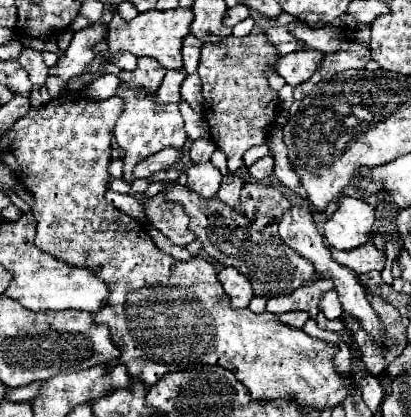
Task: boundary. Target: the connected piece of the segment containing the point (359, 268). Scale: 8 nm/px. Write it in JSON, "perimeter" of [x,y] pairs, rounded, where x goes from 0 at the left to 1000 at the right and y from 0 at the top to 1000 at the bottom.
{"perimeter":[[[903,578],[893,588],[878,588],[878,592],[849,597],[849,602],[805,597],[805,616],[825,635],[839,635],[854,650],[864,650],[864,659],[898,655],[898,650],[927,650],[937,635],[937,612],[927,602],[917,602]]]}

